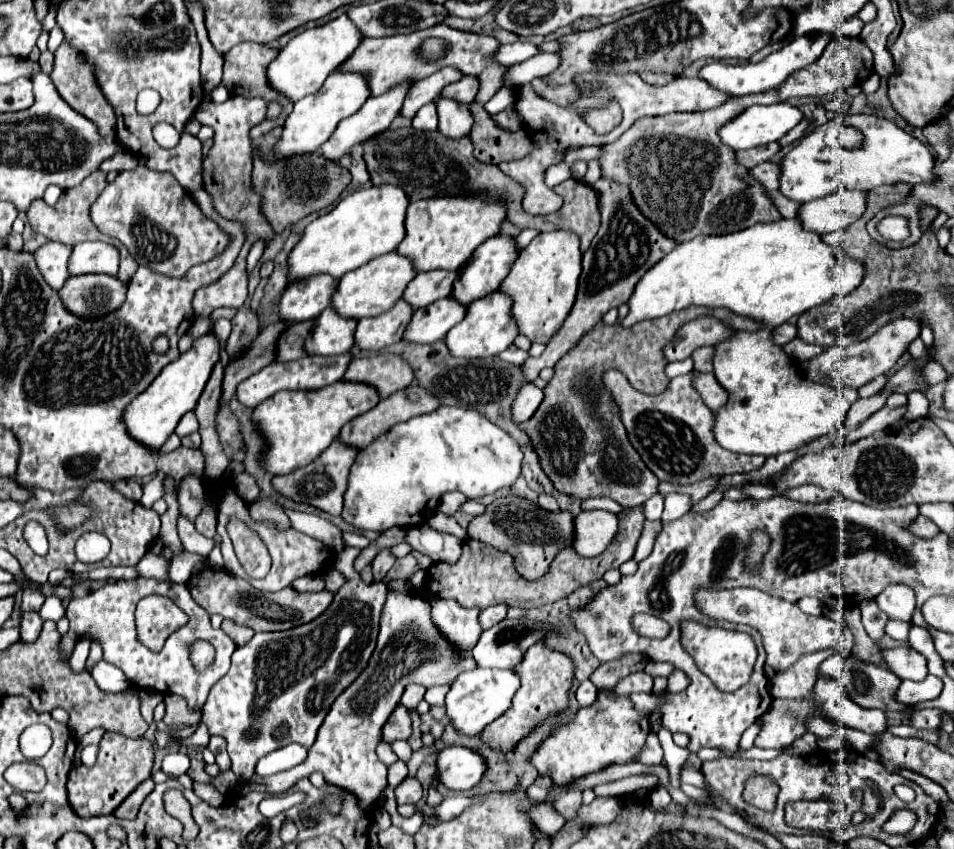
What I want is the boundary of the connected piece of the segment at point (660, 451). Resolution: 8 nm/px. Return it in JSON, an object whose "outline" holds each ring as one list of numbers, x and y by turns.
{"outline":[[605,373,603,383,621,407,621,419,629,433,633,447,639,451,645,465,657,479,677,485,691,485,707,477,721,477,727,473,745,473,759,469,765,457,739,455,723,449,713,433,713,411,701,401,699,393,691,387,691,375,675,377,667,389,657,395,635,391,622,373]]}

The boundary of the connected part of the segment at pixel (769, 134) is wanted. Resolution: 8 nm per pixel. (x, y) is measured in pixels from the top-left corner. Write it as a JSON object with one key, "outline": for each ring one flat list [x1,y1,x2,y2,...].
{"outline":[[775,103,775,105,751,105,749,109,745,109,743,113,739,113,737,117,733,117,731,121,727,121,723,127,719,127,719,139,735,149,735,151,743,151,743,149,751,149,751,147,759,147,771,141,779,141,779,137,783,137,789,129,793,129,799,121,803,119,803,113,789,105,789,103]]}

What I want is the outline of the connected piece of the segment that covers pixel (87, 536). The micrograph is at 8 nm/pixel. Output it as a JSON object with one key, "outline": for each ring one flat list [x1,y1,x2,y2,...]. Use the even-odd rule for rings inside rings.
{"outline":[[83,533,75,545,75,555,83,563,95,563,103,559,107,551,109,551,109,541,101,533]]}

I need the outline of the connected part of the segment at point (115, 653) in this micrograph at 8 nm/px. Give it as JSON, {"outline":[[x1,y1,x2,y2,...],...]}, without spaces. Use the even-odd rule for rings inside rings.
{"outline":[[143,577,133,579,133,581,109,579,101,589,85,595,85,597,71,599,67,605,67,619,69,619,69,631,63,635,63,643,61,643,63,657,69,655,69,649,73,649,77,645,77,641,81,641,83,637,89,637,91,641,99,641,99,645,103,649,103,659,107,663,119,667,135,687,179,695,179,697,187,699,187,705,195,711,203,709,213,683,229,671,231,655,237,649,235,643,221,629,214,629,211,626,210,615,201,605,197,605,193,601,186,584,177,584,173,581,143,579],[151,593,167,595,169,599,173,599,175,605,179,605,189,615,189,623,183,625,181,629,177,629,173,635,169,635,169,639,165,641,165,647,157,653,145,649,145,645,137,639,135,624,135,609,139,599,143,599,145,595,151,595],[197,639,211,641,217,651,215,663,205,673,195,673,195,669,191,669,191,661,189,661,187,645]]}

